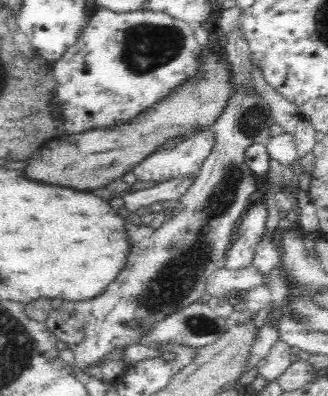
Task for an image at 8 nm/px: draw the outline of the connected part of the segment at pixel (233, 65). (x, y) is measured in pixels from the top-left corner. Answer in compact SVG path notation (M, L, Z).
M235 27L235 30L227 36L224 55L226 55L225 62L229 66L231 97L227 99L221 115L211 127L215 138L211 153L203 162L193 185L180 198L184 208L168 220L157 222L148 230L143 225L131 221L128 215L123 217L127 239L129 239L129 253L127 253L129 257L121 275L117 275L115 283L111 283L109 289L101 291L91 299L65 300L59 307L53 308L46 317L47 328L51 330L51 334L55 335L57 340L67 343L67 348L75 354L74 367L89 377L91 377L90 369L99 365L102 360L105 362L106 356L112 351L139 343L159 321L197 302L204 294L207 277L215 269L223 268L225 265L225 251L235 237L234 229L237 227L235 221L242 217L249 207L251 196L257 191L254 173L245 163L243 153L250 145L265 144L271 137L269 131L275 121L271 116L269 104L254 88L251 52L239 28Z

